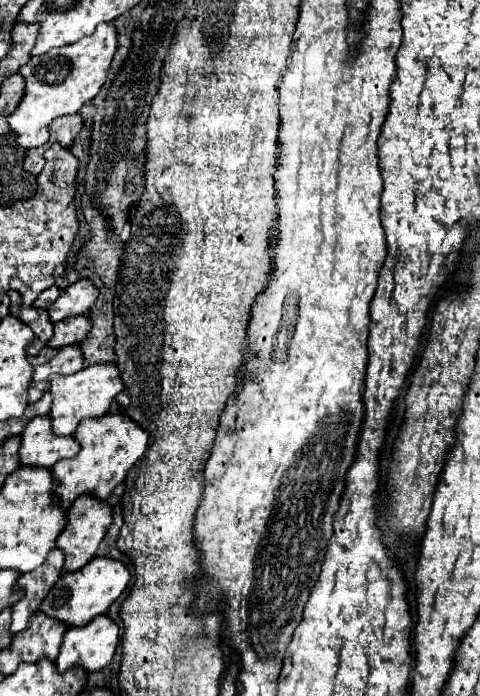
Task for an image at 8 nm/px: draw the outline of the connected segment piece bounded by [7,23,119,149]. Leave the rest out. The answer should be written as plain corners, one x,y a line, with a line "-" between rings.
101,23
97,25
93,35
83,37
77,43
57,47
47,51
45,55
31,57
19,73
25,77
25,97
21,105
13,111
13,115
7,119
9,127
17,133
17,141
21,147
41,147
49,139
49,125
53,119
77,113
87,101
91,101
103,87
105,75
111,67
111,61
117,53
119,41
117,41
117,29
113,23

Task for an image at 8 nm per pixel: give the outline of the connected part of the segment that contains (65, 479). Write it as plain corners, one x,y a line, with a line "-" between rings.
125,413
115,415
101,415
81,421
81,425
75,431
75,439
79,441
81,449
73,459
61,459
53,467
55,477
55,489
61,497
61,505
71,507
71,503
81,493
95,493
101,499
107,499
115,485
119,485
129,469
143,457
147,445
149,445
149,433
141,429
133,419
125,417

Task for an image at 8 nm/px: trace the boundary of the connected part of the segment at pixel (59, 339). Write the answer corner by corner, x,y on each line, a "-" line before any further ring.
75,315
69,319
57,321
53,339
49,341
49,347
61,349
65,345
77,345
87,337
91,327
93,327
93,323
91,323
89,315

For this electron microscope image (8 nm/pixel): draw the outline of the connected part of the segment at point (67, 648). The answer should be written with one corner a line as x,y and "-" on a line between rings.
109,615
89,621
81,629
67,629
59,657
55,665
59,671
67,671
75,665
93,673
107,667
119,645
119,627

